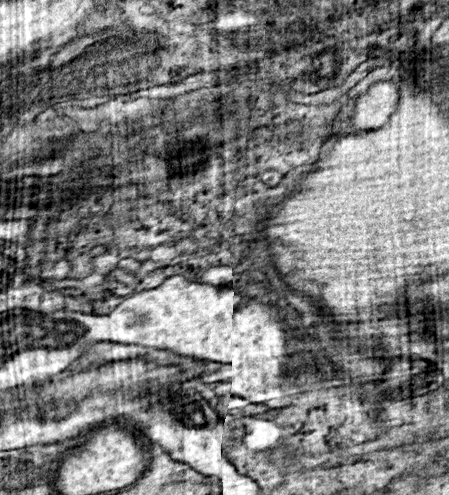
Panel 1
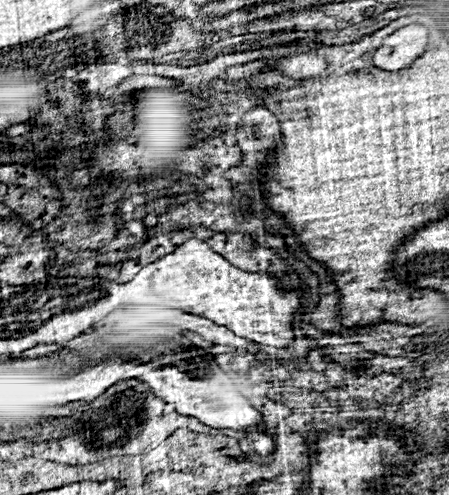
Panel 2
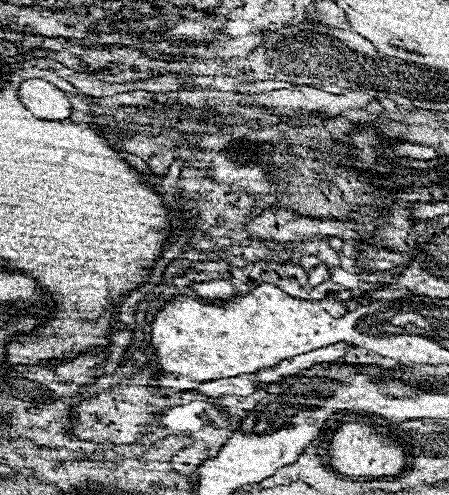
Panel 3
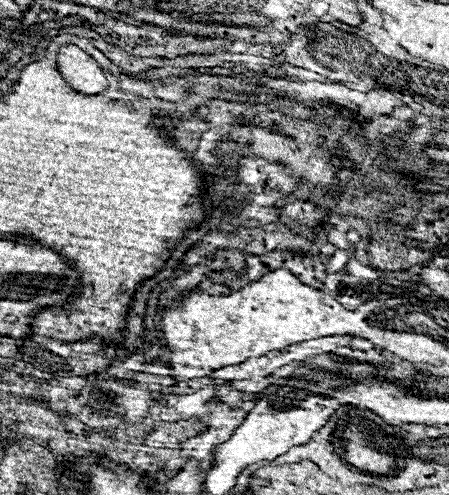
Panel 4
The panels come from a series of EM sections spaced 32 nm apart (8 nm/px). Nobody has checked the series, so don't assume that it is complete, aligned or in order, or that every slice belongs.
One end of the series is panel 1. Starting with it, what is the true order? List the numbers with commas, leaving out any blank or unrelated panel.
1, 3, 4, 2

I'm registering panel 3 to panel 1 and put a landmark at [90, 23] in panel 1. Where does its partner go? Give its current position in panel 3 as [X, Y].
[330, 14]

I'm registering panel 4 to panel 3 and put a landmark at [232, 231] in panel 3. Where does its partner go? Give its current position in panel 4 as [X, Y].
[260, 212]

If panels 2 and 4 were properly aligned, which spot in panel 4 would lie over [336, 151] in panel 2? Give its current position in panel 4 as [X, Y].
[145, 170]

